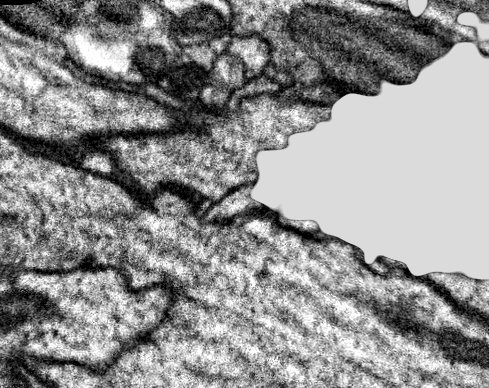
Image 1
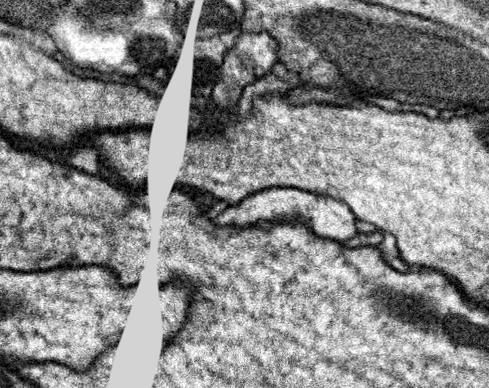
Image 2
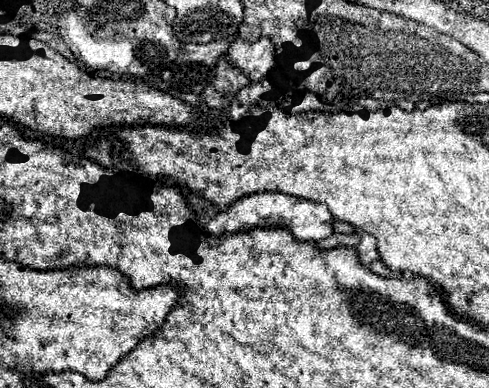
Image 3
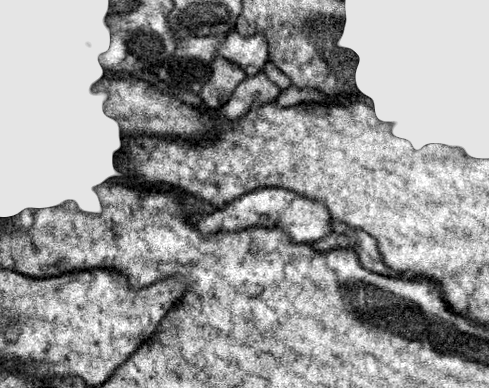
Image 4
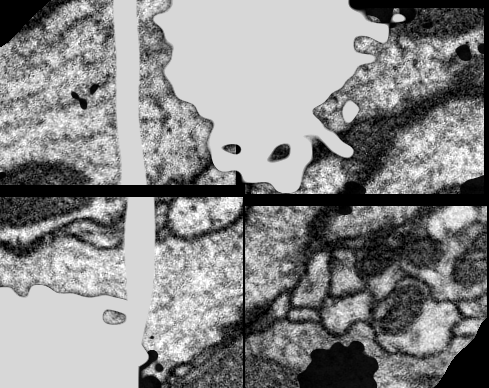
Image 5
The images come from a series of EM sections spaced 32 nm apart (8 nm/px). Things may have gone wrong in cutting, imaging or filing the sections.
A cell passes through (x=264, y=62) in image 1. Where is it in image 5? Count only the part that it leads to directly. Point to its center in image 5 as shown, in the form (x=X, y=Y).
(x=339, y=313)

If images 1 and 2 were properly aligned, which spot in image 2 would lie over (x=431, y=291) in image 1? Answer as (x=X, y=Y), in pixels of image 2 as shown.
(x=443, y=281)

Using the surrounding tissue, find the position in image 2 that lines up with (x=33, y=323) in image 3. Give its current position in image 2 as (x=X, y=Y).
(x=16, y=319)

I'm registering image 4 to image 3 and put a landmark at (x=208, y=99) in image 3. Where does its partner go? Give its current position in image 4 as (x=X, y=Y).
(x=207, y=99)

